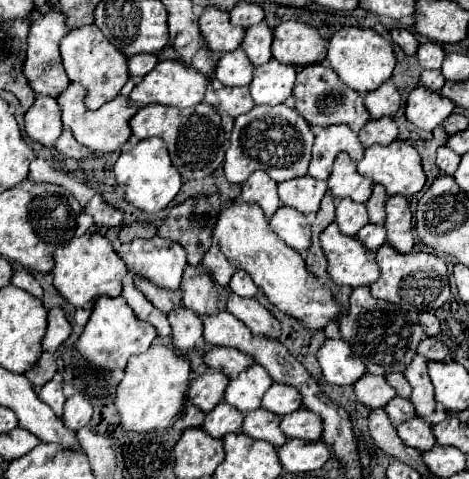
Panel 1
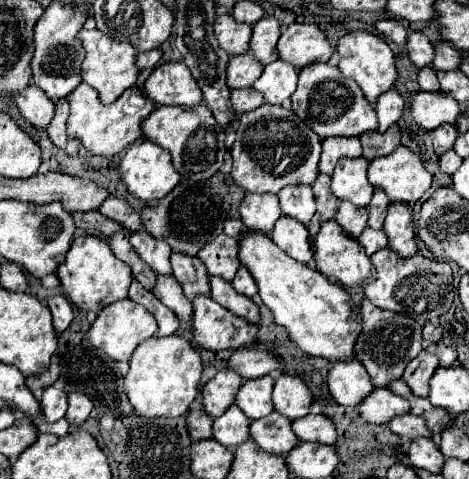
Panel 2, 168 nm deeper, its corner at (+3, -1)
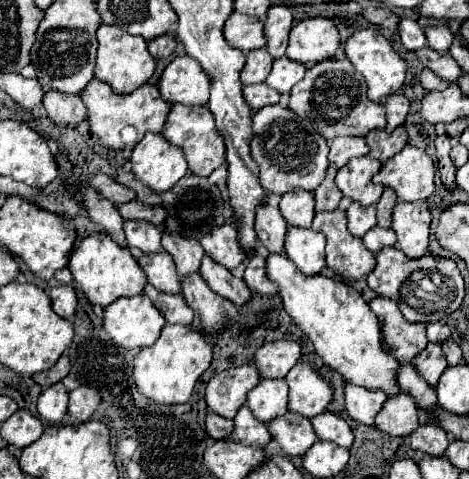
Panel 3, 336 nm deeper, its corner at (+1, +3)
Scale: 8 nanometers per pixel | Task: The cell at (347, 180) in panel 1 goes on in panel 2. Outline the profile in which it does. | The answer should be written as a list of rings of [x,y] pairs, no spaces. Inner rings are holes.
[[[343,158],[337,162],[331,182],[331,192],[339,200],[349,200],[355,206],[367,206],[373,196],[373,186],[367,180],[367,158]]]

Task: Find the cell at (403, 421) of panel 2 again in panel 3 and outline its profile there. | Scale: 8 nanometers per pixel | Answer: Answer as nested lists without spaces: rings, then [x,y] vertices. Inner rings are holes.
[[[421,424],[411,436],[409,446],[429,456],[443,456],[445,448],[449,446],[447,434],[437,424]]]

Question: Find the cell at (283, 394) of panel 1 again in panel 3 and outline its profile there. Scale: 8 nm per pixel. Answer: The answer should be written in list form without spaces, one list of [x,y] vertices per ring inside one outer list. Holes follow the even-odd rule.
[[[297,362],[285,376],[289,384],[289,410],[315,418],[333,400],[333,384],[323,380],[309,364]]]

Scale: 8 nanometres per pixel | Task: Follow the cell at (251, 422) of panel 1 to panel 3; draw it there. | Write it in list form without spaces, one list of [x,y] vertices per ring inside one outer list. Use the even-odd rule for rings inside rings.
[[[287,412],[285,416],[279,416],[269,422],[267,428],[287,456],[303,456],[317,442],[317,434],[311,426],[311,420],[301,414]]]

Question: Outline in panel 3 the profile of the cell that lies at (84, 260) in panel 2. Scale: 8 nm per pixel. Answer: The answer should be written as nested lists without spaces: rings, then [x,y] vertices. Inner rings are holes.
[[[91,234],[85,240],[77,242],[69,258],[69,270],[75,282],[81,284],[81,290],[89,298],[89,302],[103,308],[121,296],[143,294],[143,288],[147,284],[145,272],[141,270],[129,248],[117,246],[117,242],[113,242],[109,234]]]

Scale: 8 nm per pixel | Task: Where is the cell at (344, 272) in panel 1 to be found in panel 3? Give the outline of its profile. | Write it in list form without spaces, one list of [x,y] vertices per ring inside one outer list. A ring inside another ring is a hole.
[[[343,210],[317,212],[311,228],[327,236],[327,268],[339,278],[359,280],[375,268],[375,254],[365,248],[361,238],[355,238],[347,230]]]

